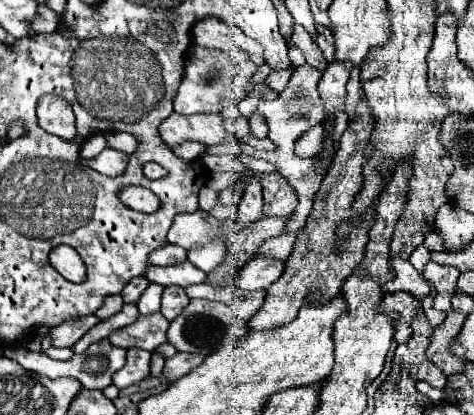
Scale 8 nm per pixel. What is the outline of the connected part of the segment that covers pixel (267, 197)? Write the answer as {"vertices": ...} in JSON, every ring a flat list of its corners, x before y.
{"vertices":[[255,172,253,176,261,180,263,200,265,200,263,210,267,216,287,216,295,212,297,206,295,190,289,186,287,180,283,180,279,172,271,172,271,174]]}

